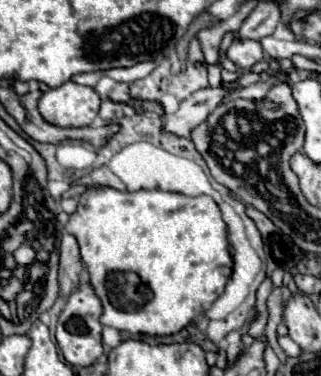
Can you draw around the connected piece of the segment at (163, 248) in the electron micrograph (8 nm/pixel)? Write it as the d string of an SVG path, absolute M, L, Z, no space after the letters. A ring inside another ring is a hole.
M88 188L80 196L76 212L70 214L66 232L76 236L80 260L104 306L100 322L116 330L150 336L176 334L212 306L230 278L228 232L220 208L210 196L190 198L162 190L120 192L114 188Z

